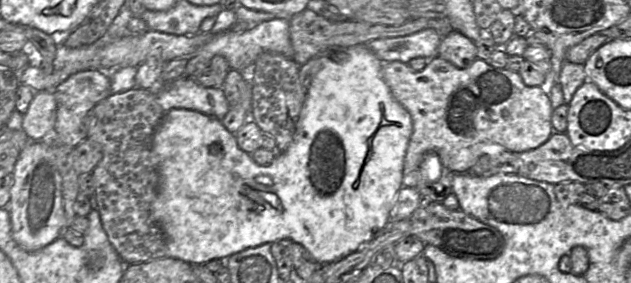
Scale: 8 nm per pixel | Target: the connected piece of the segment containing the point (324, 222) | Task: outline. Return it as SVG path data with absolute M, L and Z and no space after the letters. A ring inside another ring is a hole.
M359 44L347 48L327 49L325 53L314 58L320 58L320 69L307 88L306 99L296 124L293 140L288 148L277 155L267 166L258 165L251 155L241 150L237 145L235 135L222 125L221 120L182 108L173 108L163 114L151 143L153 164L158 177L156 197L152 204L152 219L164 235L168 257L179 259L192 266L205 265L209 261L221 261L248 248L289 239L305 247L319 264L324 265L338 261L353 253L361 244L372 240L376 233L389 222L390 210L395 203L399 190L403 187L403 165L413 129L412 118L391 94L382 75L381 60L366 45ZM335 51L344 51L347 54L347 60L341 63L334 62L331 59L331 54Z

